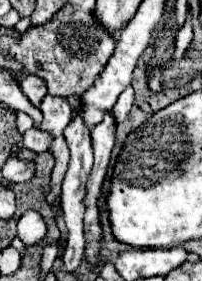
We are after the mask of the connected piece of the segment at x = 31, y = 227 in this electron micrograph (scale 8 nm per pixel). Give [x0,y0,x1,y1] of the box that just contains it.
[17,210,47,247]

